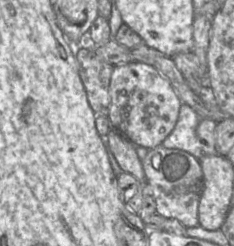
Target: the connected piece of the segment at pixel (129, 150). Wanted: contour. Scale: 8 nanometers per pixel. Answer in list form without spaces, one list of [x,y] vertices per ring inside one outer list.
[[[113,129],[108,133],[107,141],[121,169],[125,173],[133,175],[139,181],[146,182],[142,160],[136,153],[135,145]]]

